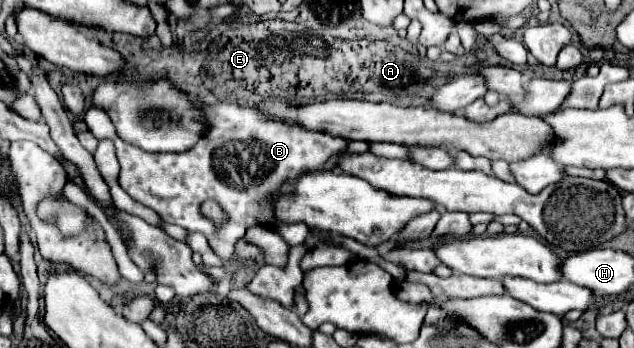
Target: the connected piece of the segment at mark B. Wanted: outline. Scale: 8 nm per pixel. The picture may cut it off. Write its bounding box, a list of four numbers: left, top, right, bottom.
[84,102,347,258]

